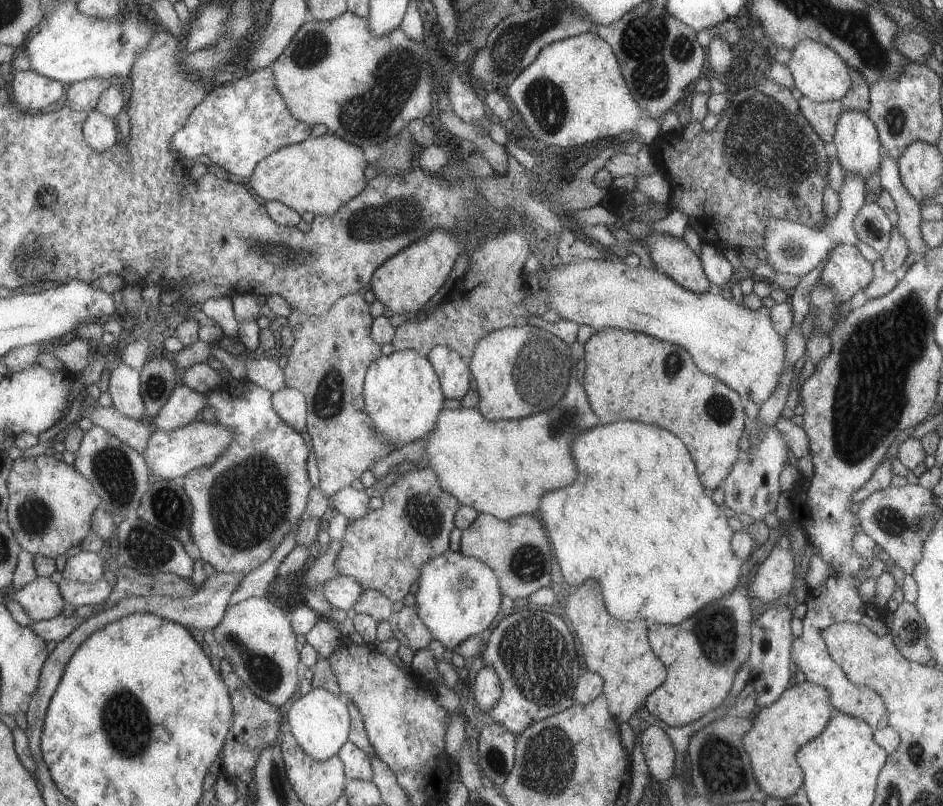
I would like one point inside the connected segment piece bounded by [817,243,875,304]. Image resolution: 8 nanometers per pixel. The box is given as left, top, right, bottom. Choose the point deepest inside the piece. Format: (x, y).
(845, 271)

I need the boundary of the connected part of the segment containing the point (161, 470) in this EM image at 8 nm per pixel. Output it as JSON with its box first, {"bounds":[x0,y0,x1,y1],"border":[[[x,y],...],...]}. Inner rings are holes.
{"bounds":[143,421,233,480],"border":[[[193,421],[181,428],[175,428],[169,432],[152,429],[152,433],[147,438],[143,458],[149,471],[157,478],[167,480],[180,480],[184,476],[200,466],[211,466],[232,444],[233,430],[229,426],[213,424],[210,422]]]}

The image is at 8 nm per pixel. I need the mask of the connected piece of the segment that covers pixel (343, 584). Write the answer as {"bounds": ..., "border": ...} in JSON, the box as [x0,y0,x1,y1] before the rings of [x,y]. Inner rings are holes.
{"bounds":[321,576,363,610],"border":[[[333,576],[327,582],[321,584],[321,593],[325,600],[333,607],[341,610],[352,608],[357,602],[357,598],[361,598],[359,594],[363,592],[363,588],[359,586],[357,580],[353,580],[344,576]]]}

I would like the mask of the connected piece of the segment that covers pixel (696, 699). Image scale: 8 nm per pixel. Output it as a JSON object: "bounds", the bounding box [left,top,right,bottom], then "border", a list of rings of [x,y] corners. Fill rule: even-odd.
{"bounds":[644,528,783,726],"border":[[[771,528],[768,532],[767,545],[759,546],[745,559],[740,582],[731,593],[704,606],[681,626],[653,624],[648,628],[648,641],[652,650],[667,668],[665,680],[644,700],[644,708],[653,718],[667,726],[684,726],[698,720],[709,710],[717,708],[731,688],[733,676],[748,660],[749,644],[749,598],[745,592],[742,577],[751,566],[760,565],[769,546],[783,533]],[[748,565],[748,567],[746,567]]]}

